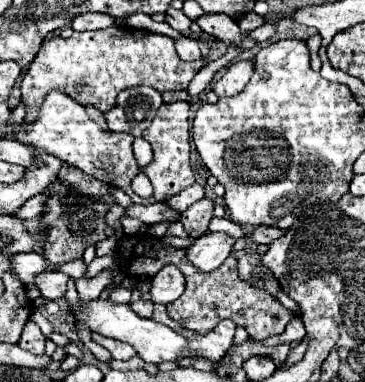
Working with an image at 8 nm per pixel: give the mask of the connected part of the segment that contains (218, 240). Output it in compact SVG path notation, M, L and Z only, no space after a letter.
M207 232L191 248L187 248L189 262L201 272L213 272L219 268L231 252L235 240L223 232Z

